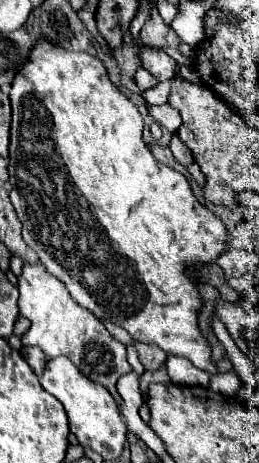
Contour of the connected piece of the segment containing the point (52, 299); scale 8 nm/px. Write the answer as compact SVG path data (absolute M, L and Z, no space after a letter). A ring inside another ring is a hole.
M25 263L17 289L19 289L19 313L31 321L31 327L21 337L23 345L39 347L49 359L61 355L69 357L85 377L103 385L115 397L117 405L123 407L123 399L117 391L117 381L119 377L131 373L125 345L119 343L115 337L111 337L111 333L97 317L93 317L93 313L77 305L77 301L73 301L65 285L57 277L47 273L43 265Z

